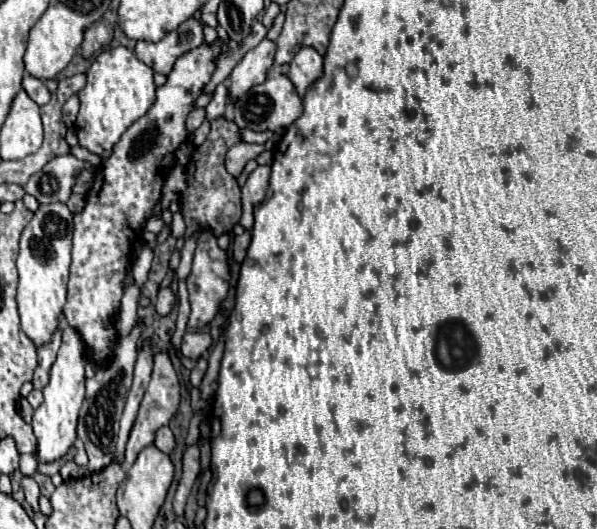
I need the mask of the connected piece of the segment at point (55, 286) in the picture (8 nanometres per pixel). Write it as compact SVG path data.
M61 202L41 204L39 210L33 214L33 220L21 234L21 250L17 258L17 306L21 316L21 328L35 342L35 346L41 346L43 342L47 342L47 338L51 338L57 326L57 316L65 306L71 264L71 238L73 214Z

